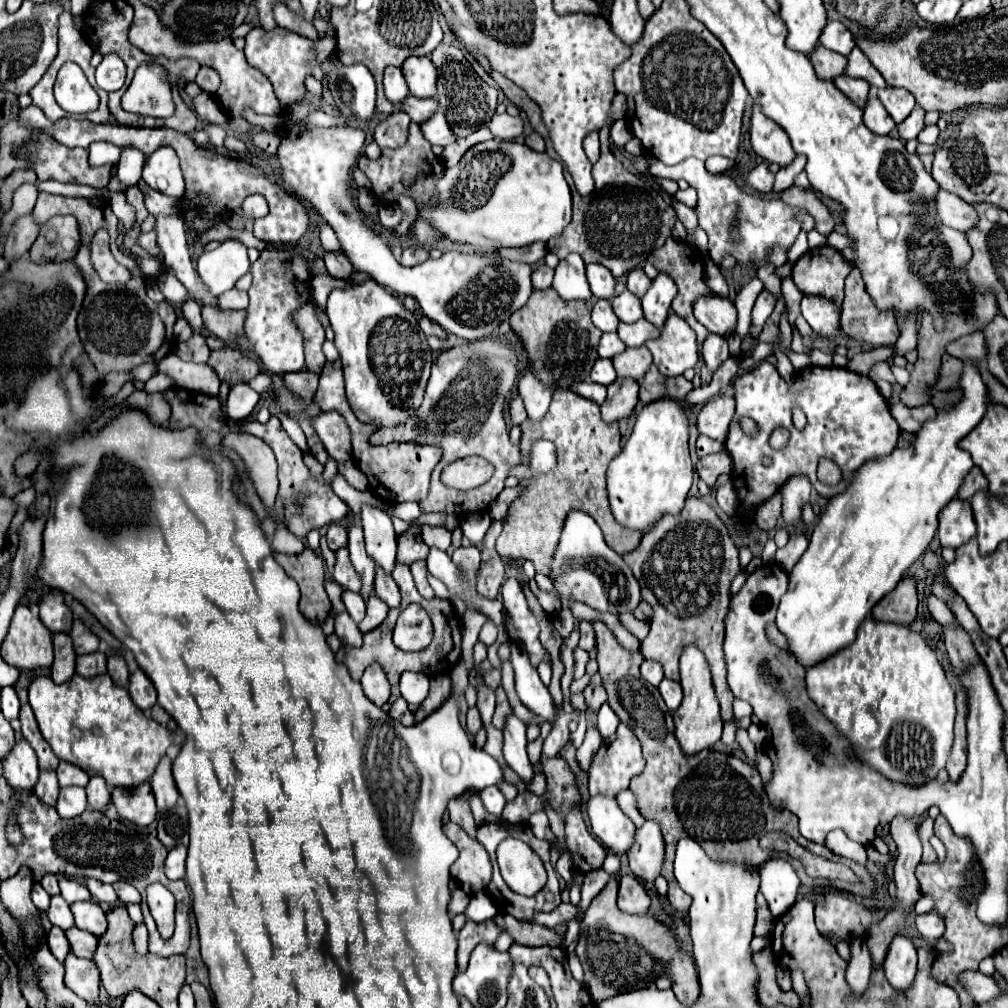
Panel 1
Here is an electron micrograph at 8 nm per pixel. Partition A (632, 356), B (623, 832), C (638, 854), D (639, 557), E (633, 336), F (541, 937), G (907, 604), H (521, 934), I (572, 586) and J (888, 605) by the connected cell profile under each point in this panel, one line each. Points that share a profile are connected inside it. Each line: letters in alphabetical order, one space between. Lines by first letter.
A
B
C
D
E
F H
G J
I

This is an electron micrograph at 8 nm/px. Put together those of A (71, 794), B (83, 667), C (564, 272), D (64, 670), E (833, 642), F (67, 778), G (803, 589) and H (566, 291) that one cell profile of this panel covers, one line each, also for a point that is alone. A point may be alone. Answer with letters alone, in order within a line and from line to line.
A
B
C H
D
E G
F

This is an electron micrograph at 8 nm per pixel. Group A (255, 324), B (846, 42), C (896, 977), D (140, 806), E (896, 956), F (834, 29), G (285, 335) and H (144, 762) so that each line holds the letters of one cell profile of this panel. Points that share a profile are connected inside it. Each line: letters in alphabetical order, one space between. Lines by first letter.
A G
B F
C E
D
H

